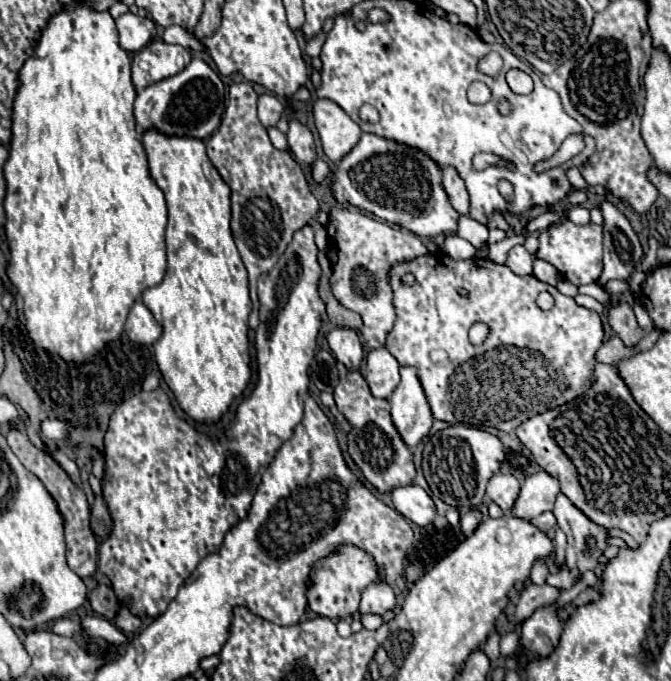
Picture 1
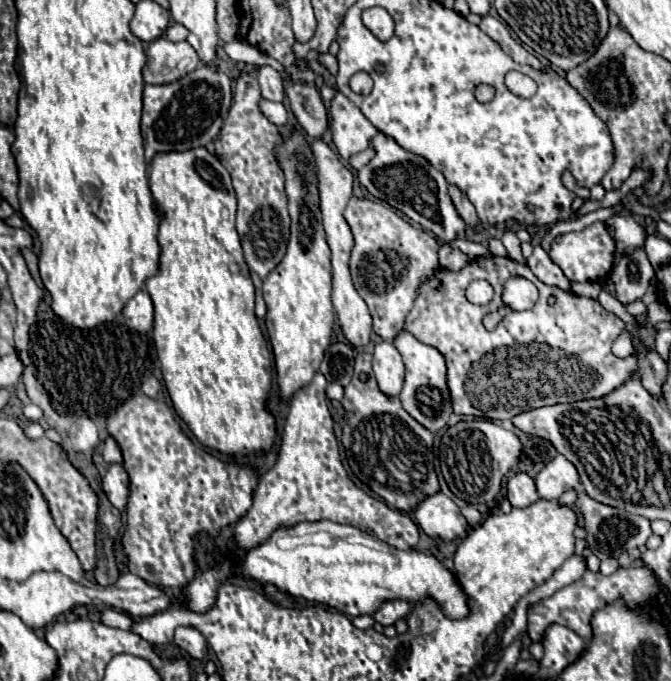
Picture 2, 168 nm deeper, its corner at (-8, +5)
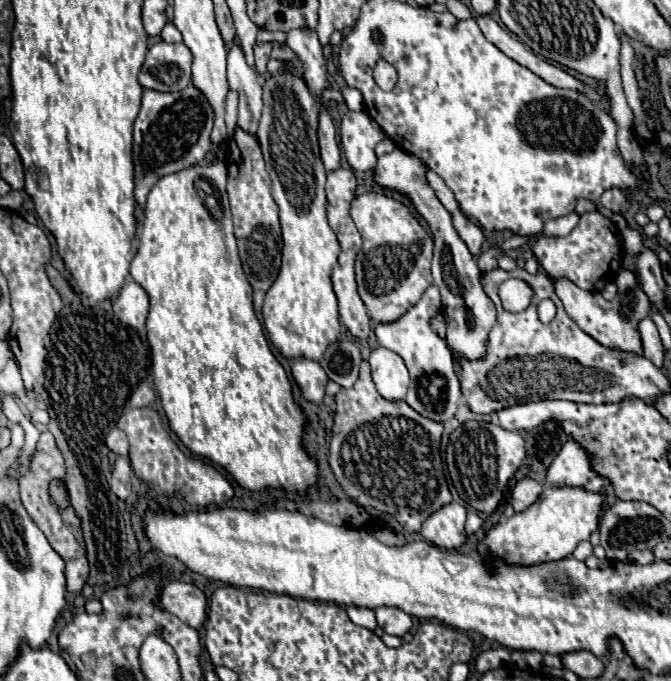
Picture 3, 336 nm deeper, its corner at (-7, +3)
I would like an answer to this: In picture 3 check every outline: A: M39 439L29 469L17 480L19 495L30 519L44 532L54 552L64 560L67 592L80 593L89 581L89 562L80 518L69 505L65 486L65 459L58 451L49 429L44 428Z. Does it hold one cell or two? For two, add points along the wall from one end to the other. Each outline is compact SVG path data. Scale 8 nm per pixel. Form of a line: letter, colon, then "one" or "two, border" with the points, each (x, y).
A: two, border (64, 481), (52, 479), (47, 492), (49, 498), (60, 509), (64, 509), (68, 504)

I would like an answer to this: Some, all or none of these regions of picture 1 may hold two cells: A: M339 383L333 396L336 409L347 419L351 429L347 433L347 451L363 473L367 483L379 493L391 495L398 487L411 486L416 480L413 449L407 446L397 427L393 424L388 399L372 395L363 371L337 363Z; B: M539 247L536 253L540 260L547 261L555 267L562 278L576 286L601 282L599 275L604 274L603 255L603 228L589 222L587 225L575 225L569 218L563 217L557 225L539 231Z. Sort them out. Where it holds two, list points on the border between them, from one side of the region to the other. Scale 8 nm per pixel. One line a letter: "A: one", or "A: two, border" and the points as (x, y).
A: one
B: one

